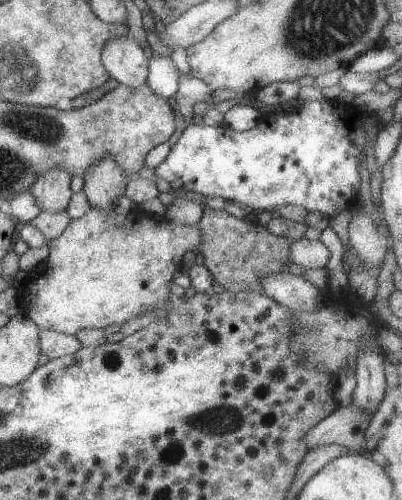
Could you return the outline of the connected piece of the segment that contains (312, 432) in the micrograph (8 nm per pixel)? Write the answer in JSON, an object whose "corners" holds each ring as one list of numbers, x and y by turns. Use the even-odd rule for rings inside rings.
{"corners":[[352,403,337,406,326,418,315,424,302,439,308,450,320,445,335,444,350,452,364,454,364,431,370,422,370,414]]}

